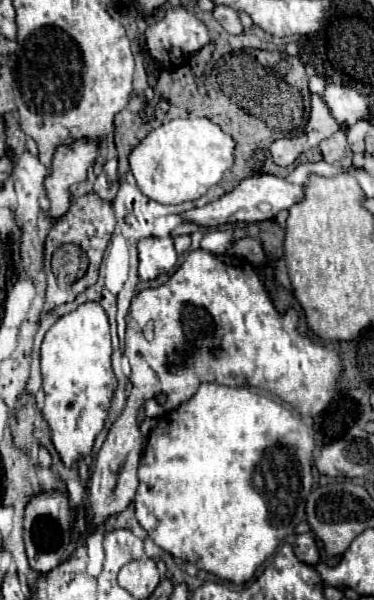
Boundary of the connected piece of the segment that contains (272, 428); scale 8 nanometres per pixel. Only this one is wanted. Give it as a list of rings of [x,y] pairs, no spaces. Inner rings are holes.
[[[204,383],[204,385],[200,385],[200,389],[196,391],[196,395],[190,401],[186,401],[178,409],[166,413],[160,419],[160,423],[156,425],[156,429],[150,431],[146,447],[144,447],[144,455],[140,461],[140,469],[138,469],[140,487],[138,487],[138,493],[134,499],[136,517],[138,517],[140,525],[148,531],[148,537],[166,553],[180,557],[184,561],[190,561],[198,569],[210,571],[224,581],[246,583],[254,577],[256,569],[276,551],[276,547],[290,533],[294,533],[296,525],[306,519],[304,507],[306,507],[306,497],[312,487],[312,451],[314,451],[314,437],[310,435],[310,429],[300,421],[298,415],[288,411],[284,405],[278,405],[268,397],[260,397],[260,395],[248,391],[246,387],[226,387],[226,385],[216,385],[216,383]]]

